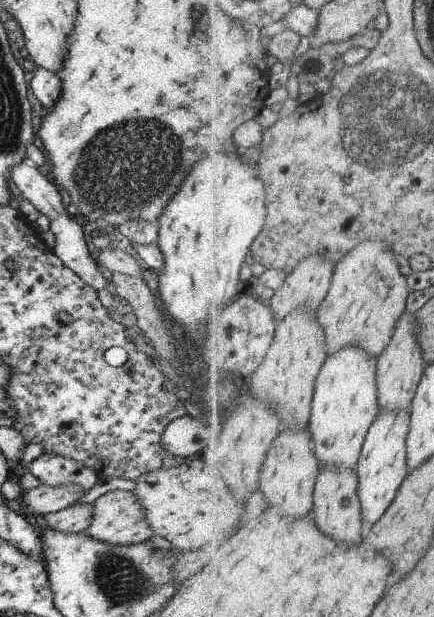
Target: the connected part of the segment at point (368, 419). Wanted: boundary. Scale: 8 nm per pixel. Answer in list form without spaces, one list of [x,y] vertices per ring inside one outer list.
[[[357,343],[328,355],[317,380],[317,398],[313,402],[311,430],[317,442],[316,454],[325,465],[355,469],[360,462],[369,429],[380,413],[380,390],[377,380],[378,359]]]

